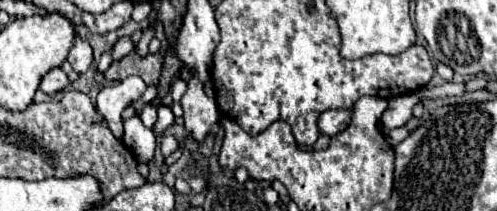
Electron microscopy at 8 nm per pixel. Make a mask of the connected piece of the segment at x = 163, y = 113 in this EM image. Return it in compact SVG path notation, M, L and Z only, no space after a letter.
M159 106L159 108L157 108L157 122L155 122L155 126L153 126L153 132L155 132L157 136L163 134L163 132L173 124L173 120L175 120L175 116L173 116L171 108Z

